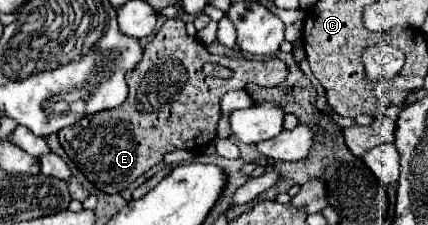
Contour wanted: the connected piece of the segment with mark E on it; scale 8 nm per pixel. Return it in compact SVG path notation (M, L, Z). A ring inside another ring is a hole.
M170 18L162 24L162 28L156 32L152 42L144 46L144 56L140 64L128 72L126 82L130 88L130 94L126 102L118 108L104 110L98 114L84 116L80 122L62 128L58 132L58 140L68 154L68 158L76 164L76 168L102 192L106 194L118 194L126 190L138 176L148 172L152 166L162 162L166 152L172 150L196 150L198 136L200 136L200 152L206 148L206 144L212 140L216 132L216 124L220 118L220 100L228 90L240 90L244 84L254 82L260 86L278 86L286 80L288 68L282 60L272 58L266 62L256 60L244 60L244 58L226 58L226 56L214 56L206 50L204 44L196 36L190 36L184 28L184 22L180 18ZM206 62L222 64L234 70L234 78L220 80L220 78L206 78L202 74L202 66Z

